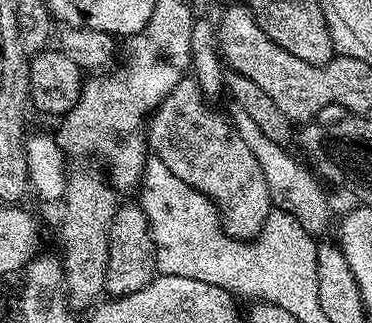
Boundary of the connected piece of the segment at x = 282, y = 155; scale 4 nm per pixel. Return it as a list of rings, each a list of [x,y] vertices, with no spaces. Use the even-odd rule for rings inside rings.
[[[233,103],[229,110],[228,118],[233,125],[233,129],[244,140],[251,153],[258,160],[260,169],[264,172],[271,205],[298,219],[302,228],[311,236],[315,238],[323,237],[322,234],[330,228],[332,212],[328,198],[322,190],[323,185],[319,182],[315,173],[303,161],[298,162],[287,151],[287,147],[265,135],[262,128],[242,108]]]

